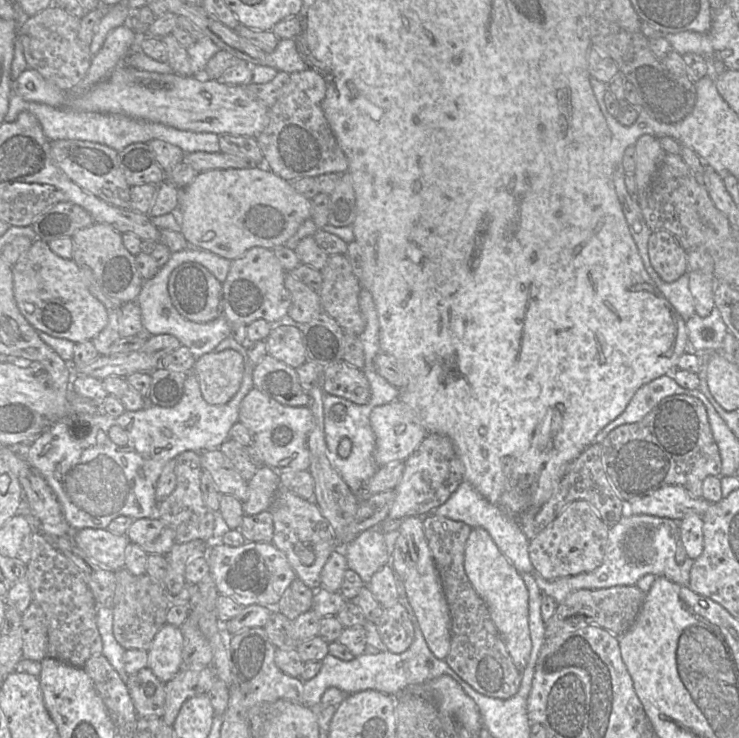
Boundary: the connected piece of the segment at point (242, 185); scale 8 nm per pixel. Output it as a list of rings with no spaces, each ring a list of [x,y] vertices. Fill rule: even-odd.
[[[265,164],[246,169],[227,169],[211,170],[201,172],[197,177],[184,189],[179,190],[179,206],[172,212],[177,222],[181,226],[181,233],[188,242],[190,248],[211,252],[219,257],[234,261],[242,257],[249,249],[262,247],[275,250],[278,247],[285,246],[286,242],[298,231],[300,226],[307,220],[311,219],[311,201],[300,195],[293,187],[293,184],[284,180],[280,176],[270,171]]]

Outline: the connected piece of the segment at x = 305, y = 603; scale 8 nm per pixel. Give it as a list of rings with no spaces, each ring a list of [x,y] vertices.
[[[296,578],[283,593],[275,611],[294,620],[300,614],[312,610],[314,593],[314,590]]]

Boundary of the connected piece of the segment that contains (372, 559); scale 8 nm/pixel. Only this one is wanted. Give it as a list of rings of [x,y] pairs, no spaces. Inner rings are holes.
[[[379,528],[361,532],[340,549],[345,553],[347,568],[357,572],[365,584],[375,572],[389,564],[389,553]]]

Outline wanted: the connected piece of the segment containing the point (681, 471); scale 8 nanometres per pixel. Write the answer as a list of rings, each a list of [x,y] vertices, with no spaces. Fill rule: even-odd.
[[[690,395],[664,398],[642,421],[613,429],[601,445],[605,471],[623,501],[648,496],[669,486],[682,486],[693,497],[701,497],[704,479],[721,475],[721,456],[706,406]]]

